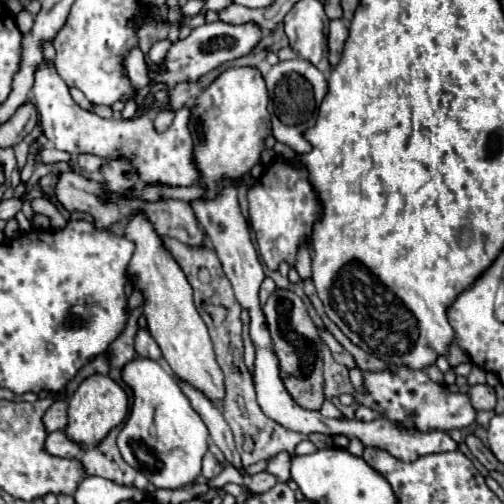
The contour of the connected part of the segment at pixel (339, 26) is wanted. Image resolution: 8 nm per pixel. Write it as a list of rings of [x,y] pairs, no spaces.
[[[332,20],[330,32],[328,32],[328,52],[330,52],[330,64],[332,66],[336,66],[340,62],[346,38],[348,38],[348,28],[346,28],[344,20]]]

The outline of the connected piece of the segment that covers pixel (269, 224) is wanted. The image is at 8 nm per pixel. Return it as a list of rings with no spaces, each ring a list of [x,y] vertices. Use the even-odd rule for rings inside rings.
[[[284,160],[274,162],[272,166],[266,168],[262,178],[248,190],[248,204],[250,204],[250,222],[258,236],[258,248],[268,268],[278,270],[282,260],[294,266],[296,244],[300,244],[300,236],[310,234],[314,220],[322,212],[316,192],[308,182],[308,172]]]

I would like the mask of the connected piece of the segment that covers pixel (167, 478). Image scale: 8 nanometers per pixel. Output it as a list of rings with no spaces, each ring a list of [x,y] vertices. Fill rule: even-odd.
[[[136,358],[136,360],[128,362],[122,368],[122,378],[134,392],[130,416],[118,434],[118,448],[120,448],[122,458],[134,470],[142,472],[154,488],[178,490],[178,488],[184,488],[186,484],[194,482],[202,470],[202,458],[206,454],[206,444],[208,444],[208,430],[206,430],[202,418],[190,406],[190,400],[180,390],[176,378],[168,370],[164,370],[158,362],[148,360],[148,358]]]

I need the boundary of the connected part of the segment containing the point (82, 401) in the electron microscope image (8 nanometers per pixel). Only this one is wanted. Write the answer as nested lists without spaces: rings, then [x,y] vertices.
[[[92,374],[78,386],[78,390],[68,400],[68,426],[66,426],[64,432],[70,440],[76,440],[78,444],[94,446],[114,426],[122,424],[126,414],[128,414],[128,394],[126,394],[126,390],[106,374]]]

